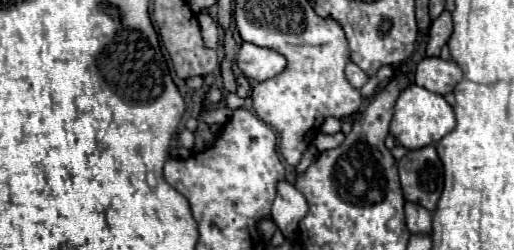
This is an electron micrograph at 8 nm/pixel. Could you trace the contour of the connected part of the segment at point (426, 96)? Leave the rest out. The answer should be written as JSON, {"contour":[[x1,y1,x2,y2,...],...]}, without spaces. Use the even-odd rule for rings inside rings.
{"contour":[[409,85,401,91,397,97,395,109,393,109,393,119,391,119,391,135,407,149,417,149,417,147,427,147,435,145,441,137,445,137,449,131,455,127,455,115,449,103,443,99,439,93,431,93,425,87,419,85]]}

